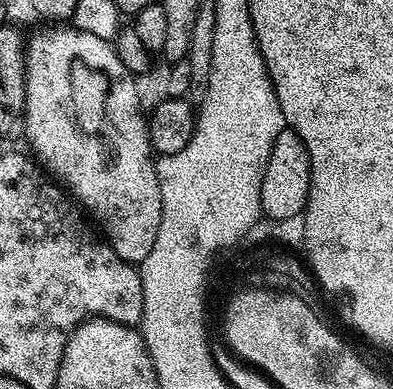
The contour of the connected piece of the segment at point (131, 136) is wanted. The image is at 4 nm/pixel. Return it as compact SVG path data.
M49 28L53 30L41 30L38 34L28 36L24 43L23 51L25 54L25 132L24 137L29 138L29 142L33 145L32 153L35 155L36 161L86 211L97 217L96 225L103 231L104 237L107 239L114 252L124 260L140 264L147 256L147 252L151 252L151 247L155 244L155 236L159 236L159 220L161 219L161 181L157 178L157 167L155 165L155 151L151 143L149 143L149 123L146 115L141 114L141 98L137 95L138 79L123 66L123 61L114 50L112 41L95 36L89 30L79 30L76 28L68 28L69 30L61 30L65 28Z

